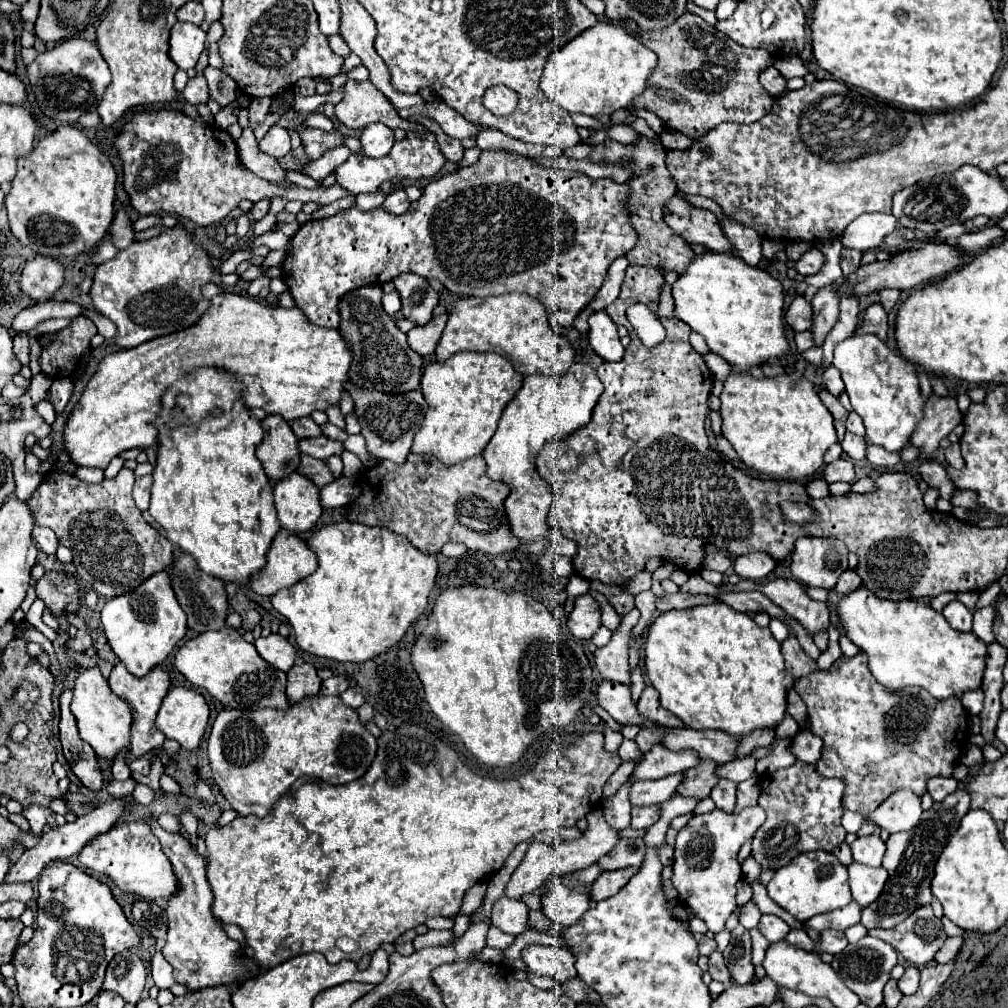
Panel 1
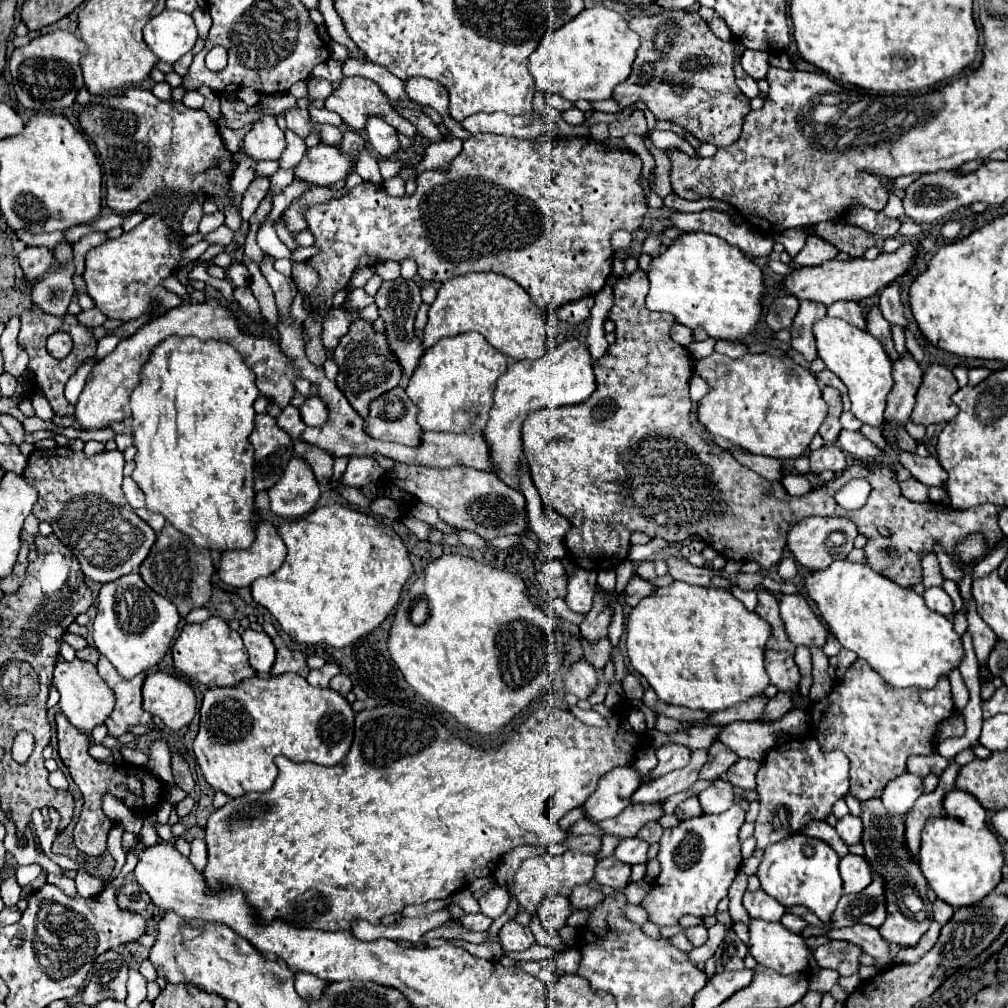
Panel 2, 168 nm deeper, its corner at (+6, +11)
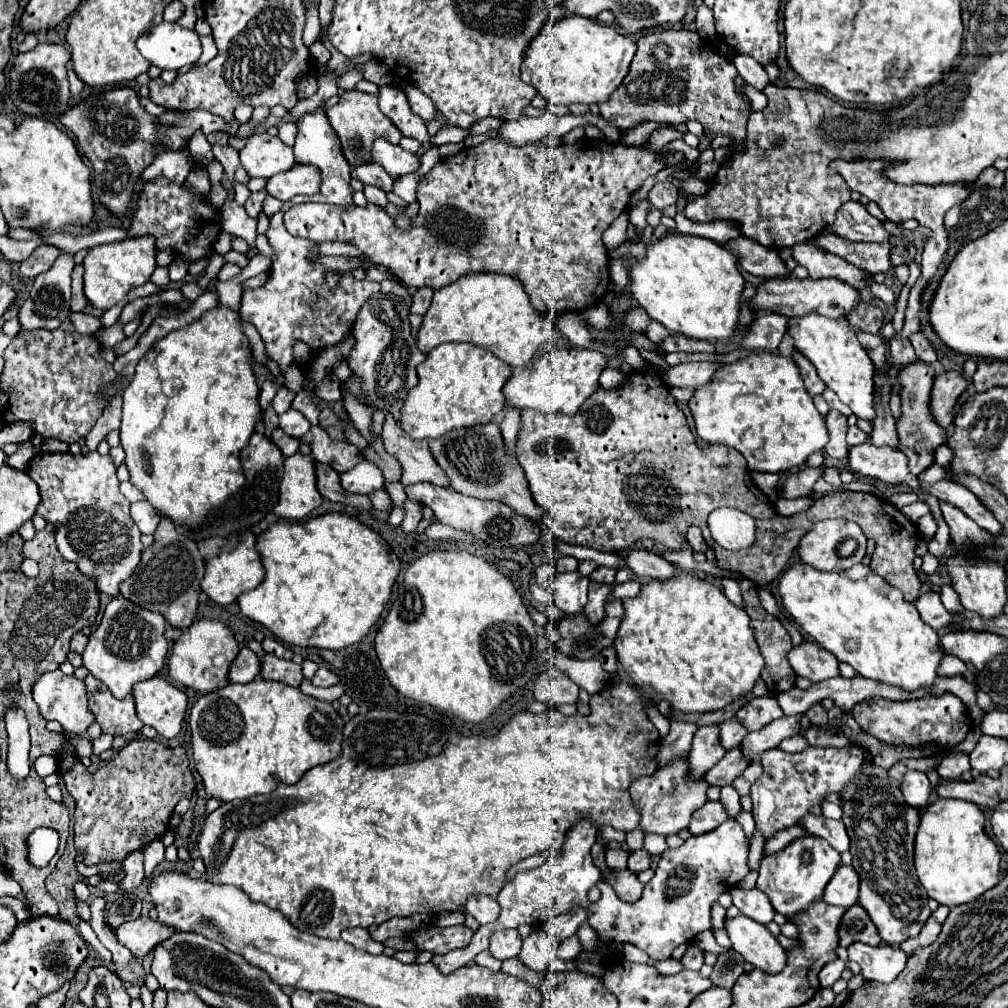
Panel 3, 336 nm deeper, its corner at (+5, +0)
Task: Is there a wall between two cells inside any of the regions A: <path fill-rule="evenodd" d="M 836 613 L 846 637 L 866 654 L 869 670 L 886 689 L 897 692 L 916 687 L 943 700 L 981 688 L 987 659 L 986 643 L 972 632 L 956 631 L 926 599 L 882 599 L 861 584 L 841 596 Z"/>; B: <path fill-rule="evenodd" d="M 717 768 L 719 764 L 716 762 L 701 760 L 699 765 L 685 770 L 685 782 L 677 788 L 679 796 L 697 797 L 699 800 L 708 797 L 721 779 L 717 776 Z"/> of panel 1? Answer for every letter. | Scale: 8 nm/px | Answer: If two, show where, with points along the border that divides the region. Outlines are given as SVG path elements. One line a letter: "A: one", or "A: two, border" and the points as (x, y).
A: one
B: one

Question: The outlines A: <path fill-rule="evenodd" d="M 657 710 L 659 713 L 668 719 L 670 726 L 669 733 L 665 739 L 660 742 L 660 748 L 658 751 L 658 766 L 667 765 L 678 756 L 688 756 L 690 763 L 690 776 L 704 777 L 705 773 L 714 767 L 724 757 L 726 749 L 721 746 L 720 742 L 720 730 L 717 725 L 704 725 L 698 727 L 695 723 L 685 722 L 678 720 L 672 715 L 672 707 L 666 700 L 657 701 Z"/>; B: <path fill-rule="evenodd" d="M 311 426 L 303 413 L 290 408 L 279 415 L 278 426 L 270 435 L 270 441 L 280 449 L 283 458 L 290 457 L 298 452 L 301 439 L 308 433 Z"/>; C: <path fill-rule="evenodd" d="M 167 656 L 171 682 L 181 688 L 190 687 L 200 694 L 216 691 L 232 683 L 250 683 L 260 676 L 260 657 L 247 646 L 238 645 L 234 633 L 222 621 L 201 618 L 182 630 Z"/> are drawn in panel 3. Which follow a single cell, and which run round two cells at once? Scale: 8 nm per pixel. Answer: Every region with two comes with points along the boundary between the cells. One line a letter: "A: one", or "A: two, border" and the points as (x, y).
A: two, border (698, 727), (691, 737), (691, 746), (687, 754)
B: two, border (278, 425), (285, 433), (300, 440)
C: two, border (240, 647), (227, 670), (227, 678), (230, 681)

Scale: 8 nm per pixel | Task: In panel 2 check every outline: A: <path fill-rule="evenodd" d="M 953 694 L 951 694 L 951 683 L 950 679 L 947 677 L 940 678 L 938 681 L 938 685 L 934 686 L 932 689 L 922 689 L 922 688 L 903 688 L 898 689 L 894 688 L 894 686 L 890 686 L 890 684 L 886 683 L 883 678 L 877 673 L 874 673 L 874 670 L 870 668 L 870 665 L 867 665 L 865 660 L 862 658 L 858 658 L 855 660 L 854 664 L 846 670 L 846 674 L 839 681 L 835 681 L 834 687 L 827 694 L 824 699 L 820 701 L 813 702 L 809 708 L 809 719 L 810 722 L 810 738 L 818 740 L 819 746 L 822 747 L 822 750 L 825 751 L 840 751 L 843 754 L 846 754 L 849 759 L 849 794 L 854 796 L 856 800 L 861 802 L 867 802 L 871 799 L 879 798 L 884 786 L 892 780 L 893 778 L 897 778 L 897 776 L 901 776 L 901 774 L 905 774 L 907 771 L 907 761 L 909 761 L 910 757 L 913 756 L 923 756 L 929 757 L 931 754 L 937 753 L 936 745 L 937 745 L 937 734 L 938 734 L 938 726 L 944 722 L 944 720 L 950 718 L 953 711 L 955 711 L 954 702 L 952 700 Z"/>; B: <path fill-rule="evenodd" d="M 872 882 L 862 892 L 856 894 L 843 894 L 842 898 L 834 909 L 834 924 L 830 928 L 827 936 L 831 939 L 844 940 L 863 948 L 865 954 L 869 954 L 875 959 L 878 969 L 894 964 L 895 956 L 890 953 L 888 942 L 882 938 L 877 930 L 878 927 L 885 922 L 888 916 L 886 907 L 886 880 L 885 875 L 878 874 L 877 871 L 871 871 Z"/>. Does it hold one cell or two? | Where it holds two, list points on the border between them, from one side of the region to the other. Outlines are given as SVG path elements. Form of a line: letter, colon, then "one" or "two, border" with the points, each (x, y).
A: one
B: two, border (834, 928), (844, 927), (856, 922), (873, 925), (877, 928)

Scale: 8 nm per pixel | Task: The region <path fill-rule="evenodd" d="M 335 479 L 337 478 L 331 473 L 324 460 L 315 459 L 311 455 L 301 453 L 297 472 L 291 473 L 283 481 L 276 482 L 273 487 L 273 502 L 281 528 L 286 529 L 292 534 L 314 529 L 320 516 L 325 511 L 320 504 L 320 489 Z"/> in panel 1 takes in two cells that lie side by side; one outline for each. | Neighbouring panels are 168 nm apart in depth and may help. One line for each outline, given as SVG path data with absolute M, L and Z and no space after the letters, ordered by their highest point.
M304 453L300 455L297 472L300 473L300 475L304 475L304 477L308 477L308 479L313 481L319 489L330 484L332 480L337 479L334 474L331 473L324 460L315 459L315 457L305 455Z
M295 472L276 482L273 489L281 528L292 534L314 529L325 509L320 504L320 489L313 481Z

